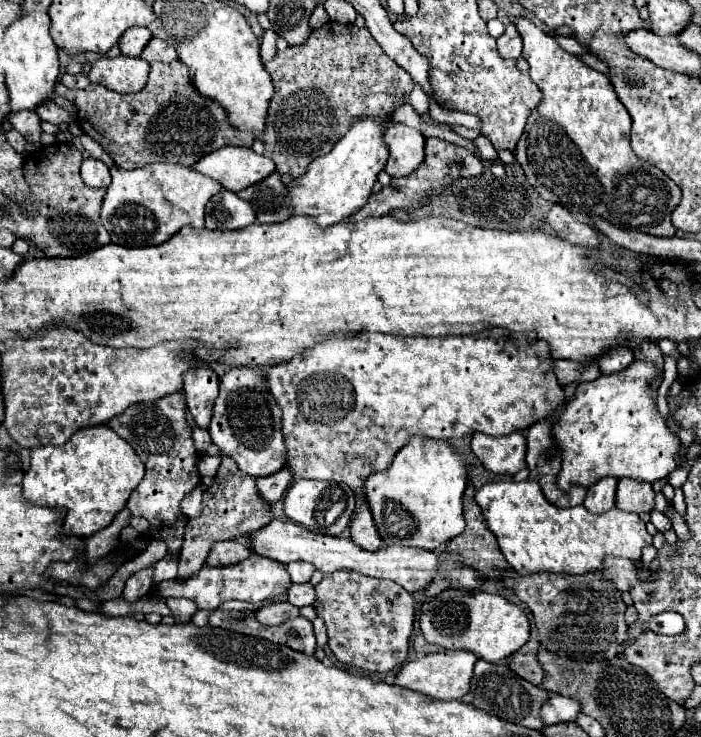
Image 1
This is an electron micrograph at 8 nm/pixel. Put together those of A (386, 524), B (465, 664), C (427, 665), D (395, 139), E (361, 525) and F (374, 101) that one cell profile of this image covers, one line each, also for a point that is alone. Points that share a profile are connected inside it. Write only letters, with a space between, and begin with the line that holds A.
A
B C
D
E
F

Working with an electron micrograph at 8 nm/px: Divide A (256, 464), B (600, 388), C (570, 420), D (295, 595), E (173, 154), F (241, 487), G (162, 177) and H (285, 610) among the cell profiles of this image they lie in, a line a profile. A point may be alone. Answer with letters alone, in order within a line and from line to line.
A
B C
D
E
F
G
H

